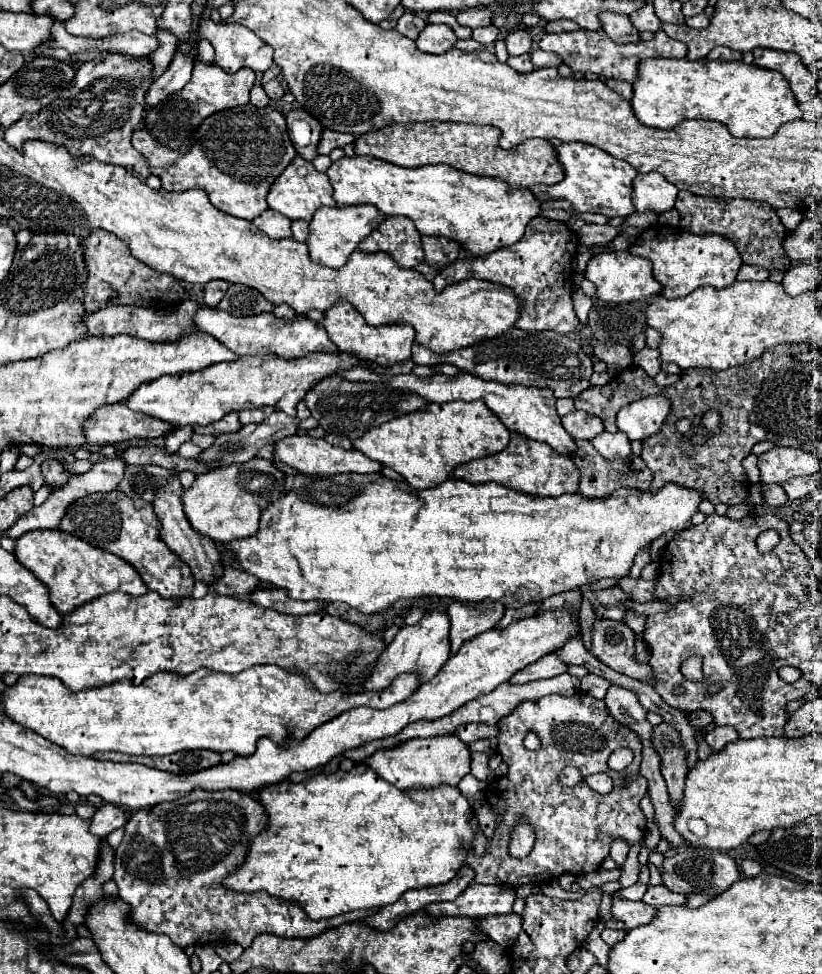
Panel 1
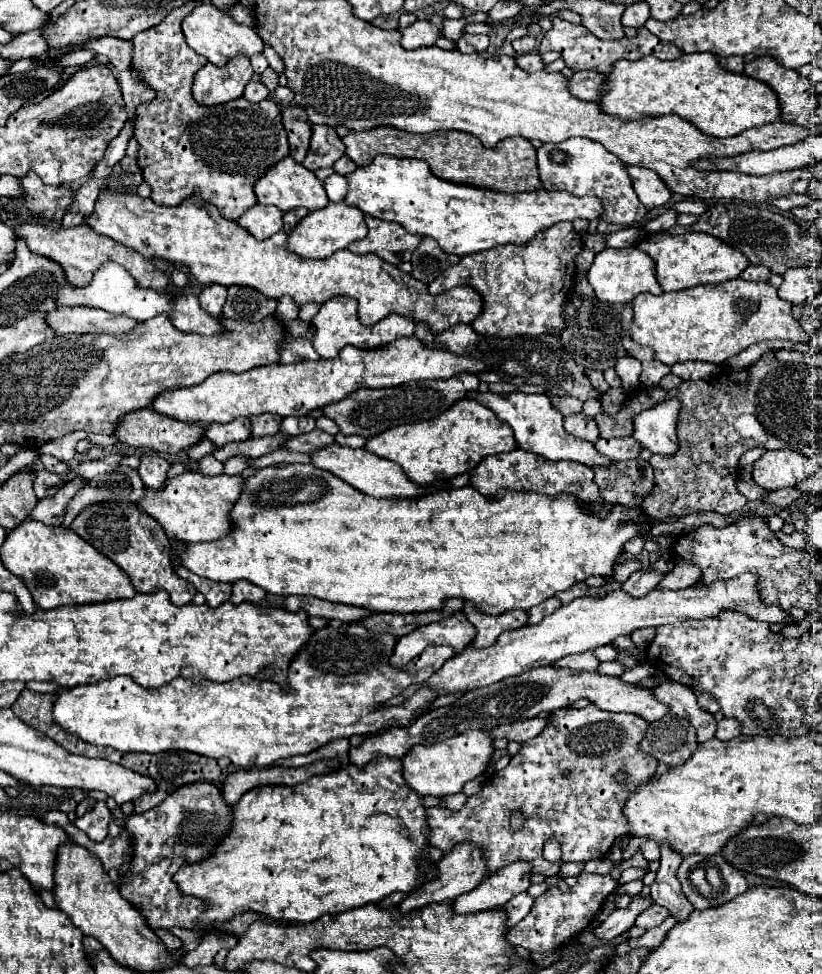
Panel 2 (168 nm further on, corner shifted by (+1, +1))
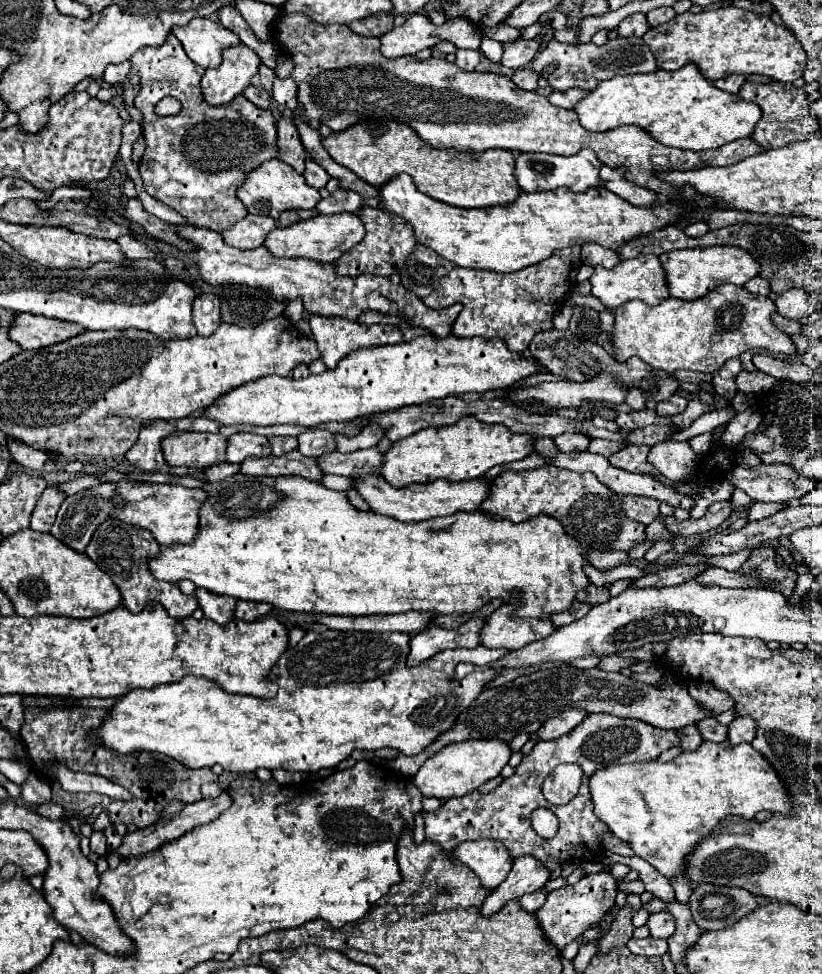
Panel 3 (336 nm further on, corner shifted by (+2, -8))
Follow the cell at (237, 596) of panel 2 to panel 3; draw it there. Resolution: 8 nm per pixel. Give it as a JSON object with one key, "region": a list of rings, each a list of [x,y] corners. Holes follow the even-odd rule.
{"region":[[[238,601],[236,603],[236,617],[244,619],[244,621],[254,621],[264,617],[268,611],[272,609],[272,605],[268,603],[252,603],[252,601]]]}

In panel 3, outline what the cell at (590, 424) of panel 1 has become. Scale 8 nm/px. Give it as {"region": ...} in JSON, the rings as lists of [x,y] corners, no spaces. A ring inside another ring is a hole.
{"region":[[[564,433],[564,435],[558,435],[554,439],[556,447],[564,453],[572,453],[572,451],[586,451],[588,449],[588,443],[590,439],[582,433]]]}

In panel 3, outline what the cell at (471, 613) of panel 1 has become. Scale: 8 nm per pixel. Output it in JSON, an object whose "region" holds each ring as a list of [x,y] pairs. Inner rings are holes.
{"region":[[[516,605],[498,607],[480,629],[480,641],[490,649],[520,649],[532,641],[544,639],[554,631],[550,619],[530,619],[530,617],[510,617]]]}

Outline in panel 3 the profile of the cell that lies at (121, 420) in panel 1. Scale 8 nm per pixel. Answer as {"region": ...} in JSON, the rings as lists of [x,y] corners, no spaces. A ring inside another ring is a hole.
{"region":[[[176,431],[164,439],[164,459],[168,465],[186,465],[206,469],[222,463],[226,453],[226,437],[220,433]]]}

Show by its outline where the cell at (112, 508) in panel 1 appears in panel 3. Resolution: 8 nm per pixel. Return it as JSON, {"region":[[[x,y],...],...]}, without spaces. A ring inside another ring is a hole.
{"region":[[[106,519],[104,523],[100,523],[100,527],[94,531],[88,547],[86,547],[86,555],[104,571],[110,575],[110,579],[116,583],[116,587],[122,593],[122,605],[132,611],[132,613],[140,613],[144,609],[144,601],[158,601],[164,605],[164,609],[168,611],[170,617],[182,619],[192,615],[192,611],[198,607],[198,599],[194,595],[184,595],[178,585],[174,583],[166,583],[166,581],[158,581],[150,575],[148,571],[148,559],[150,555],[142,549],[142,537],[140,537],[140,529],[132,527],[130,523],[124,523],[120,519]]]}

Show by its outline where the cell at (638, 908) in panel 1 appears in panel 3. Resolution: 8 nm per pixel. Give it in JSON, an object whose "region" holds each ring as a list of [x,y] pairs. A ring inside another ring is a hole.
{"region":[[[650,913],[646,927],[652,937],[668,939],[674,933],[674,917],[670,913]]]}

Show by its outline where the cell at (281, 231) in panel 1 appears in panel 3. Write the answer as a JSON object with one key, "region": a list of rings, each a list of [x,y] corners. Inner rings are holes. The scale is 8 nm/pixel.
{"region":[[[246,215],[234,227],[222,231],[222,237],[228,245],[236,249],[254,249],[260,247],[266,235],[276,229],[276,221],[260,215]]]}

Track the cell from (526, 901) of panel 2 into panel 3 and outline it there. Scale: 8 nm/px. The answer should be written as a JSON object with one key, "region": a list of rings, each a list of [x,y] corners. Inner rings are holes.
{"region":[[[534,891],[534,893],[528,893],[528,895],[520,897],[520,905],[522,905],[524,911],[536,913],[544,905],[544,899],[546,899],[544,891]]]}

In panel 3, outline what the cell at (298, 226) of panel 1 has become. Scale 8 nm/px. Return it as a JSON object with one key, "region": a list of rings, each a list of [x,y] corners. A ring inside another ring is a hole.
{"region":[[[310,209],[310,211],[286,211],[286,213],[280,215],[278,225],[280,227],[290,227],[290,225],[294,225],[298,221],[304,221],[304,219],[310,219],[310,217],[316,217],[316,215],[318,215],[316,209]]]}

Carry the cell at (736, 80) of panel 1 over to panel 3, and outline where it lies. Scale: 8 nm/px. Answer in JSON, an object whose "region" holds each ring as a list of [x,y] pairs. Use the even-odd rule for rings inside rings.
{"region":[[[694,63],[678,71],[658,69],[646,75],[624,75],[600,81],[578,105],[576,113],[588,131],[608,131],[620,125],[638,125],[668,147],[678,149],[716,149],[728,141],[750,137],[760,121],[760,107],[738,95],[728,95],[700,75]]]}

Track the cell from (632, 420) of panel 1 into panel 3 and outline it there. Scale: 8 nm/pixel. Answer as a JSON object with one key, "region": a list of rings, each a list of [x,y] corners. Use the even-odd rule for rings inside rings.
{"region":[[[662,441],[652,445],[648,461],[670,481],[686,481],[696,469],[696,453],[688,443]]]}

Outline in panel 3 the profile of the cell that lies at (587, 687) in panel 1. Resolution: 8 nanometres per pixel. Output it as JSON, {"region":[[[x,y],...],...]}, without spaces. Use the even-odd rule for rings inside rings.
{"region":[[[568,709],[552,719],[546,721],[544,727],[540,727],[540,731],[534,731],[530,735],[530,739],[534,741],[548,741],[548,739],[558,739],[562,735],[566,735],[568,731],[572,731],[582,719],[586,717],[586,711],[582,709]]]}

